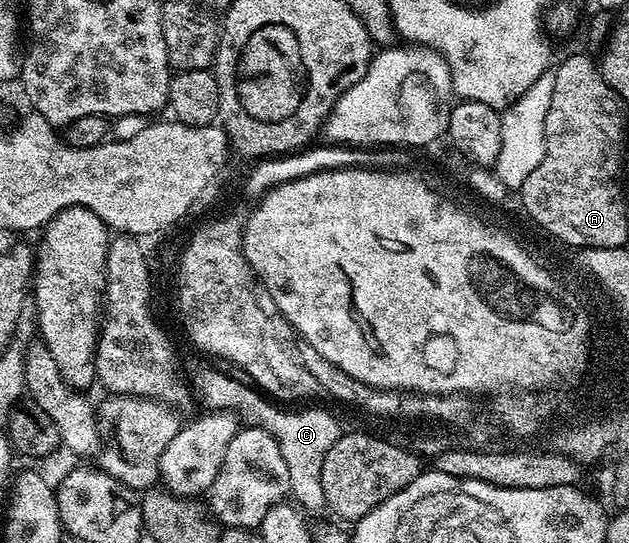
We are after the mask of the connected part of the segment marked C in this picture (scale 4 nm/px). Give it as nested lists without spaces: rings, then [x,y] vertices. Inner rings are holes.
[[[201,369],[191,380],[191,393],[204,410],[234,412],[245,425],[260,426],[262,432],[274,437],[280,457],[286,465],[288,484],[292,494],[295,493],[296,504],[306,512],[324,510],[327,503],[318,480],[319,471],[325,453],[343,433],[338,421],[325,409],[279,411],[278,404],[263,396],[254,386],[243,383],[221,371]]]

